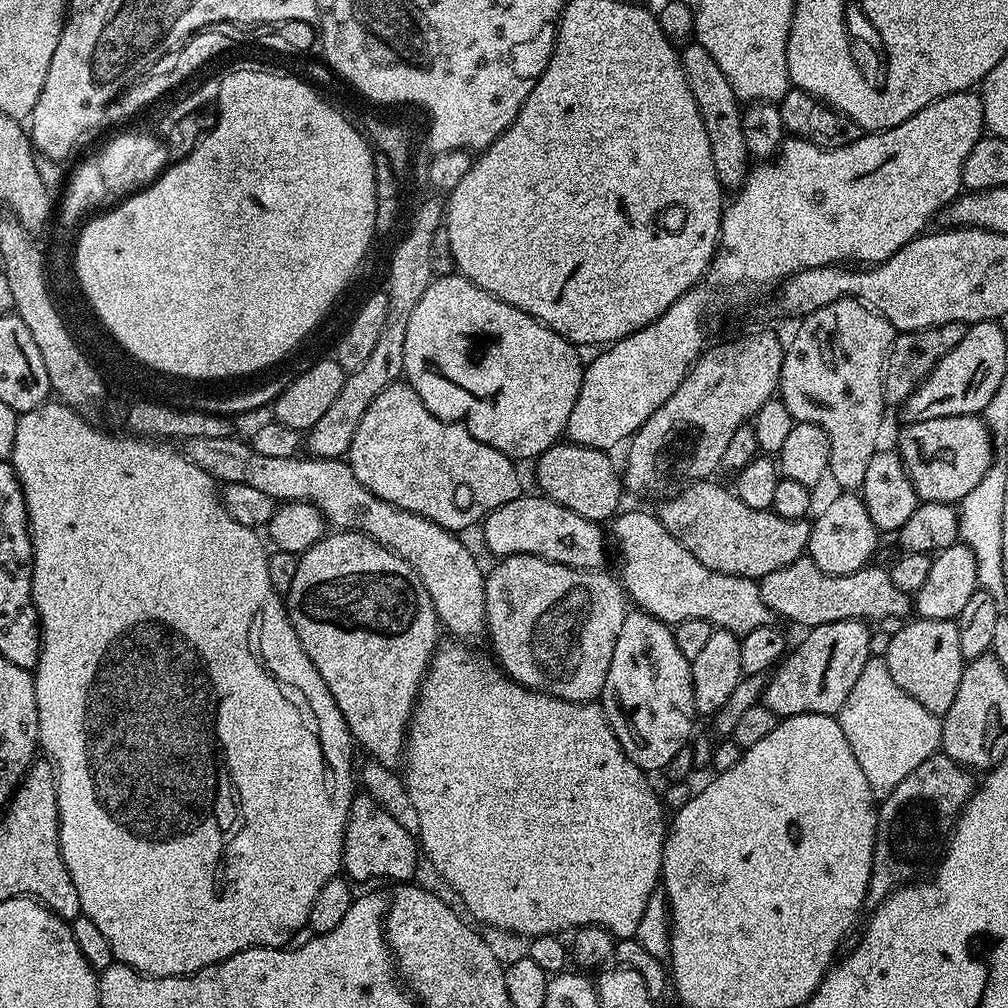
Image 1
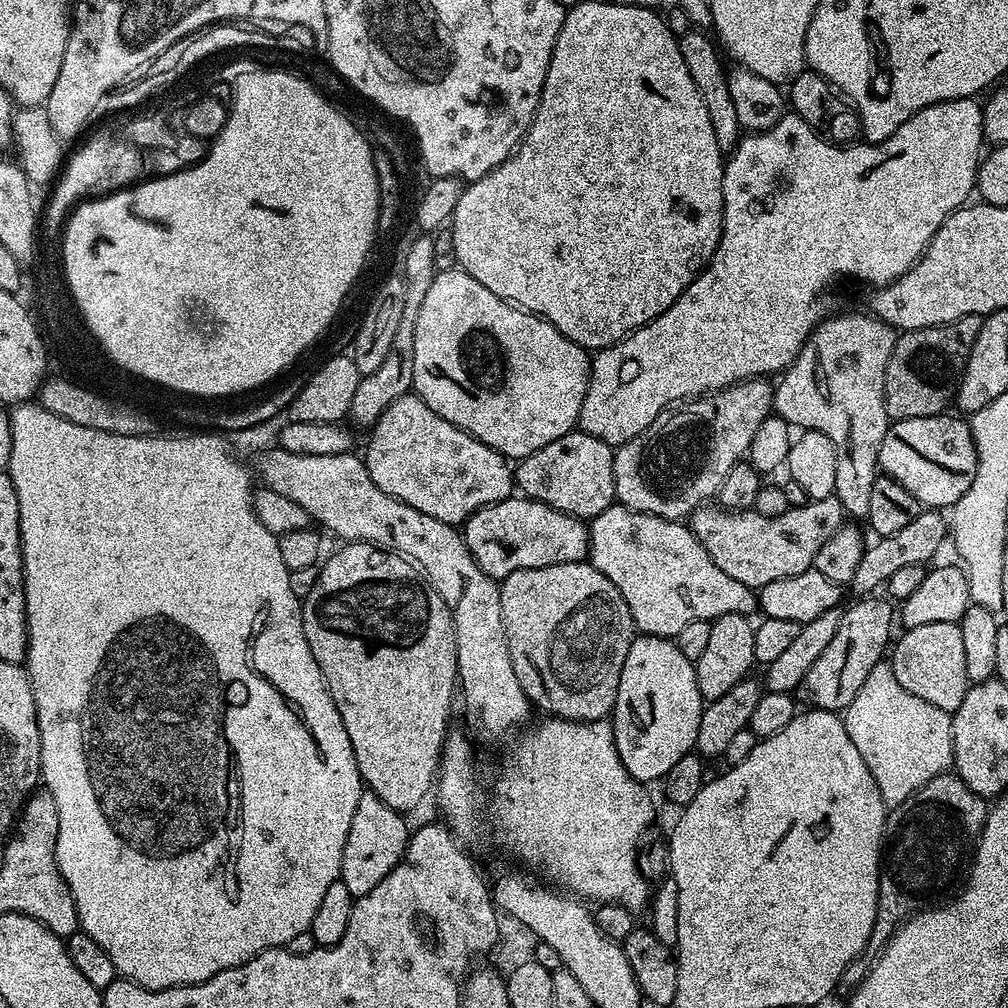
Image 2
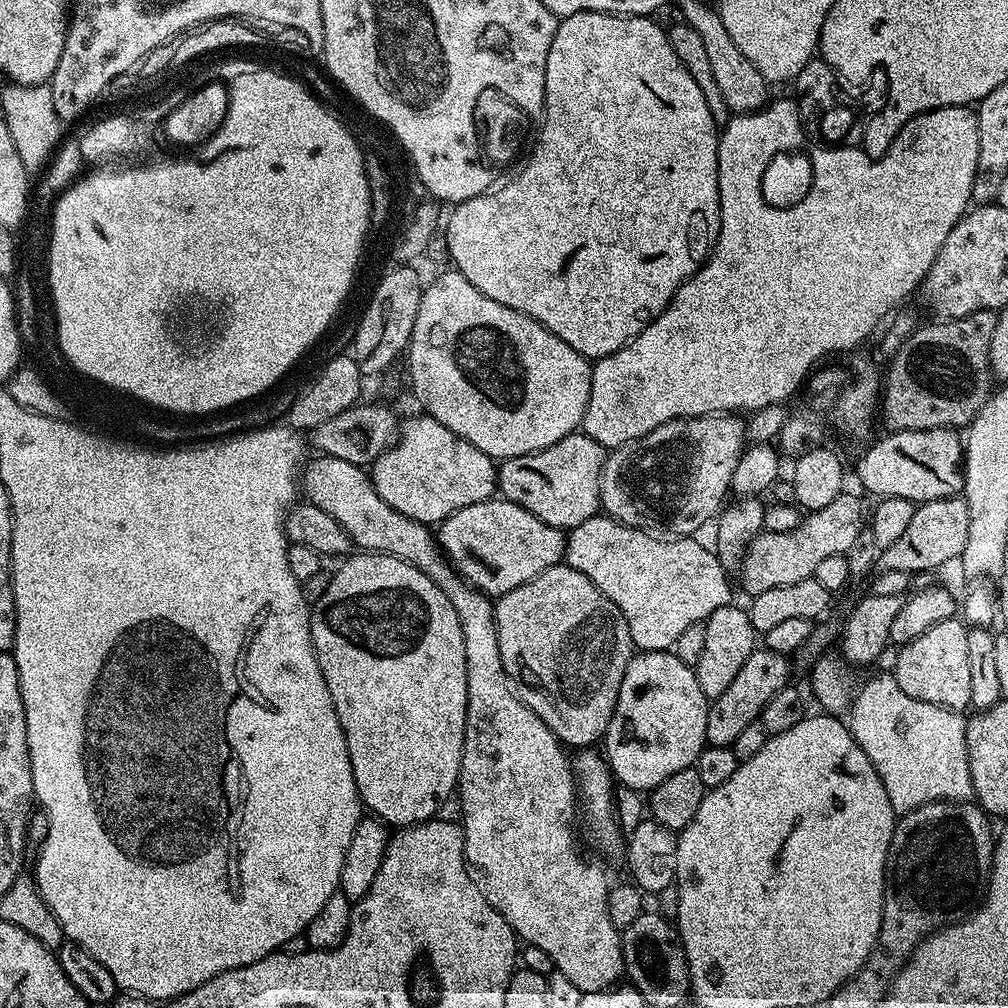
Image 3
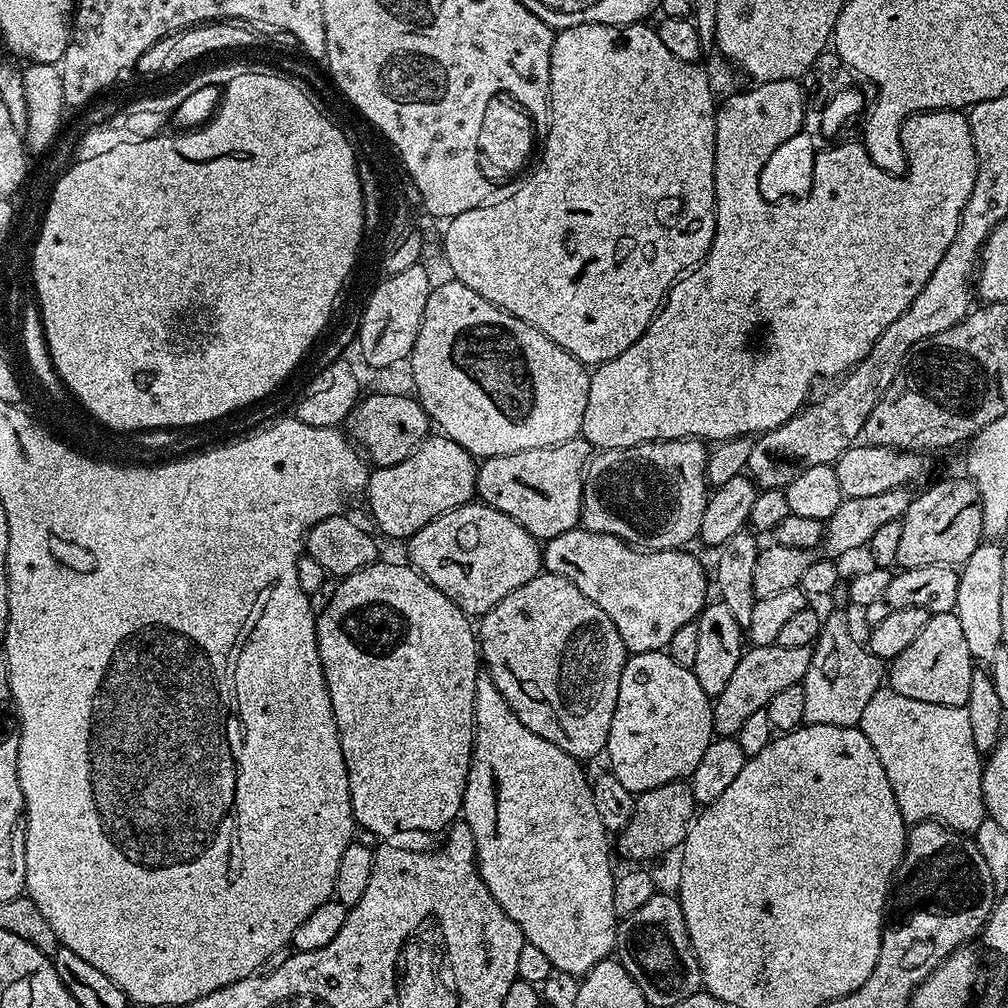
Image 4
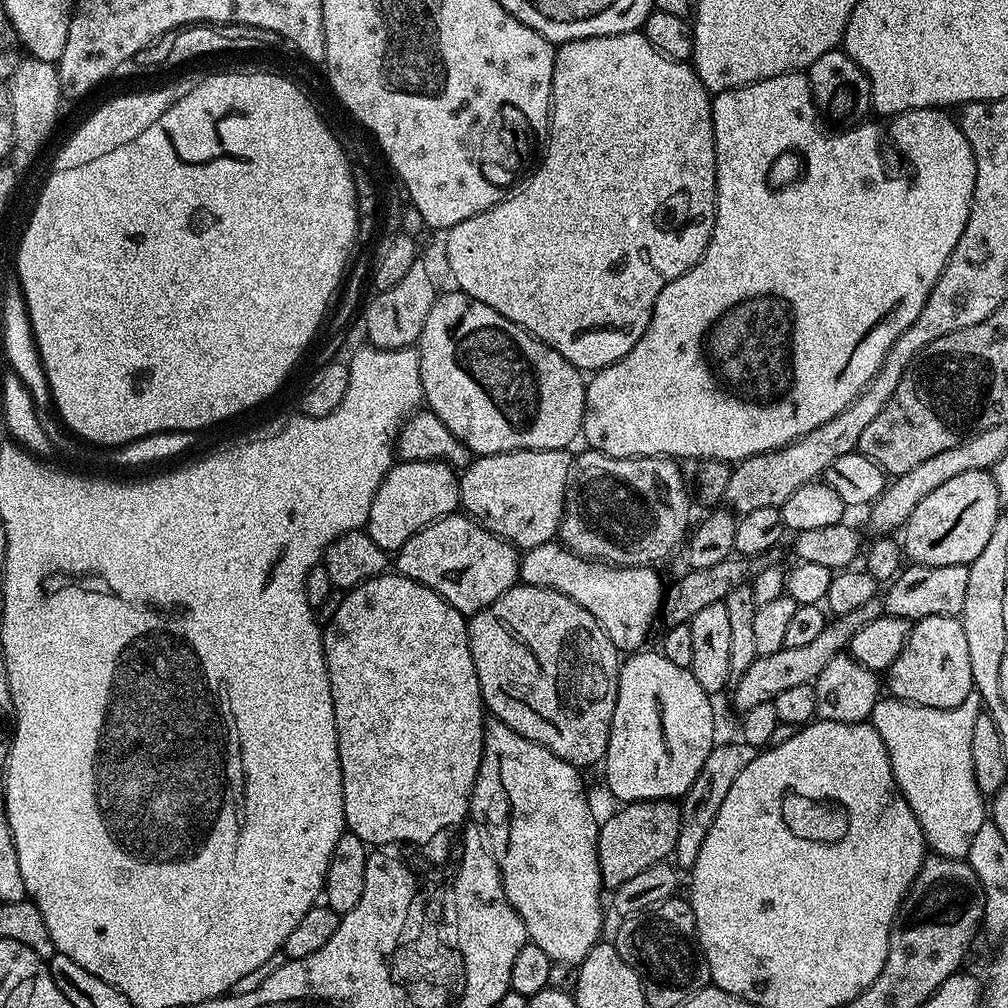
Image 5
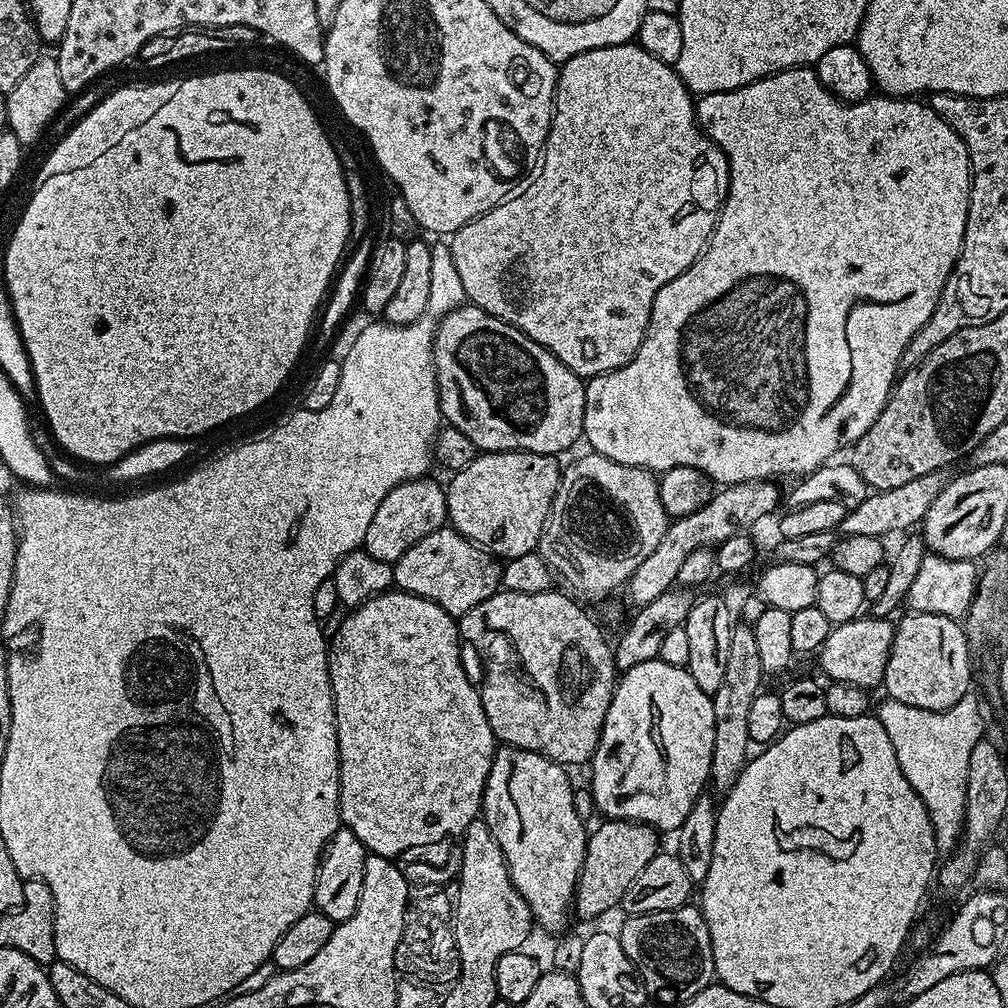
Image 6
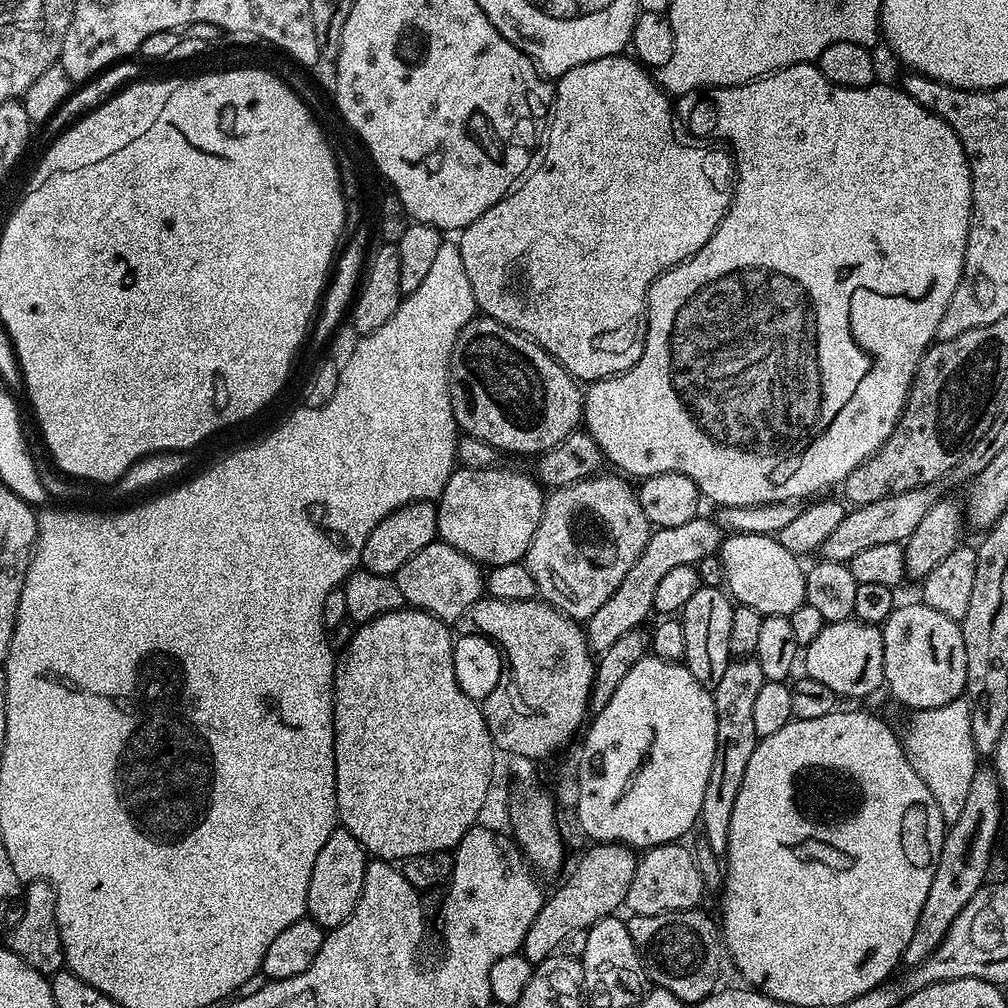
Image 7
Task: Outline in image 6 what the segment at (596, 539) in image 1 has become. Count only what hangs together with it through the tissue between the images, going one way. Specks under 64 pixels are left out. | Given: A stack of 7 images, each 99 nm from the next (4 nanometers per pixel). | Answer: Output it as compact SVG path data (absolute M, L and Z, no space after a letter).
M445 526L414 542L414 546L396 560L392 565L392 582L399 591L426 598L459 618L466 614L466 610L474 610L478 602L486 602L486 598L501 591L502 564L461 532Z

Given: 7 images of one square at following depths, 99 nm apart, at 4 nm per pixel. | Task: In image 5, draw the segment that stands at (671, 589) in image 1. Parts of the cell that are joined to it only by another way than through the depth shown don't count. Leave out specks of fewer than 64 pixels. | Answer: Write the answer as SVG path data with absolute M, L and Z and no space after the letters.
M549 542L527 549L521 555L519 583L566 594L566 598L578 602L578 606L594 614L617 650L635 654L647 645L644 643L652 632L652 623L657 623L666 599L665 581L660 581L656 570L652 566L625 568L619 564L588 560L565 548L563 543Z

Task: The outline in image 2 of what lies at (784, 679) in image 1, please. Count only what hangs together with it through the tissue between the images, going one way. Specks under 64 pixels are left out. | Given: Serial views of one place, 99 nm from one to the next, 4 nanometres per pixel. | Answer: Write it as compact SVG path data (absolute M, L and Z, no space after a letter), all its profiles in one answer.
M857 599L857 604L850 605L844 617L839 617L834 638L800 680L798 696L800 694L799 699L808 703L805 705L822 712L843 713L850 702L854 702L854 694L858 694L862 682L866 682L866 674L885 659L892 620L894 624L894 608L887 599L874 599Z

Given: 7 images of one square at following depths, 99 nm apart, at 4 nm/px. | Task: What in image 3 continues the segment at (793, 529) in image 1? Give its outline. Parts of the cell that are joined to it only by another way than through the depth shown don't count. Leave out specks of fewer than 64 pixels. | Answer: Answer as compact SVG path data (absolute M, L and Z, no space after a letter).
M845 490L840 493L838 498L834 498L834 502L830 502L830 506L822 506L822 510L817 512L808 512L807 515L801 519L800 524L794 530L789 532L766 532L762 531L760 535L756 536L752 544L748 548L748 552L744 556L744 562L742 565L742 573L744 572L744 577L741 578L740 584L742 587L748 591L747 595L749 597L757 596L758 594L764 593L766 590L774 590L774 586L790 586L793 582L802 582L803 580L811 580L816 575L819 564L825 560L825 558L830 558L831 556L843 556L845 552L850 549L853 545L854 538L863 530L866 525L866 508L864 512L864 504L855 496L851 490Z

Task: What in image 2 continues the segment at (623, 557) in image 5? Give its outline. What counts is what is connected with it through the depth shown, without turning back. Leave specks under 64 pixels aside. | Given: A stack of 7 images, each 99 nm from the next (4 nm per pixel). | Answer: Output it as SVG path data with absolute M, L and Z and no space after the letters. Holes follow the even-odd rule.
M768 378L741 380L711 394L700 394L687 402L665 408L646 430L642 430L642 434L615 449L616 500L633 512L661 516L664 520L680 522L691 517L697 508L707 505L717 495L731 468L745 459L758 426L762 426L773 408L774 384ZM692 427L708 436L708 445L704 448L704 464L694 465L692 480L688 480Z

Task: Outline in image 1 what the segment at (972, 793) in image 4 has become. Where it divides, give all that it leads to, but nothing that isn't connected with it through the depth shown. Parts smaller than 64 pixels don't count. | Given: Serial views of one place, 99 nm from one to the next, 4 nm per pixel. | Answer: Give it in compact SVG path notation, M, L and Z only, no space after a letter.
M880 654L869 656L866 670L858 674L858 682L854 682L854 690L850 690L850 698L846 698L838 719L842 734L846 734L846 742L850 742L850 750L854 750L854 758L858 758L858 766L862 766L862 774L866 774L866 782L870 782L870 790L877 798L889 796L906 774L914 774L926 758L941 751L941 717L926 710L922 702L914 702L890 678L890 670Z

